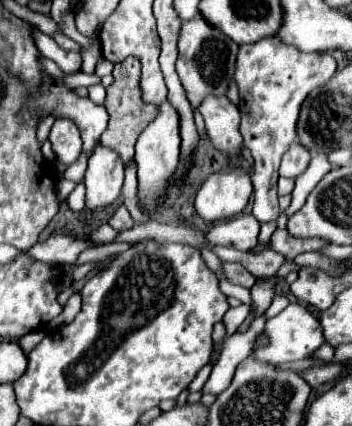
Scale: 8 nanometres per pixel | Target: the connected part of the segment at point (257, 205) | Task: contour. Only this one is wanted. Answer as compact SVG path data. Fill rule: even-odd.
M264 38L254 44L242 44L238 50L238 62L236 62L236 84L240 88L240 112L242 112L242 122L240 122L240 132L244 138L244 146L252 150L254 156L254 174L252 174L252 184L254 184L254 208L252 214L260 224L278 220L280 208L278 208L278 166L282 160L282 154L288 150L290 142L296 140L296 122L300 118L300 106L304 98L318 86L326 84L336 72L336 60L328 52L300 52L292 50L292 46L278 42L278 38Z

